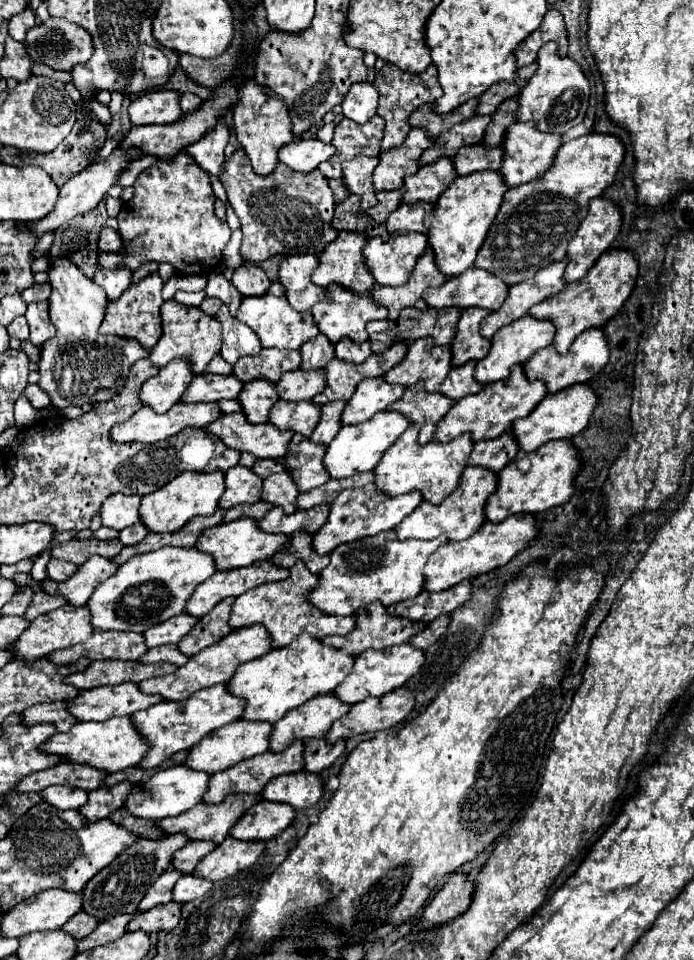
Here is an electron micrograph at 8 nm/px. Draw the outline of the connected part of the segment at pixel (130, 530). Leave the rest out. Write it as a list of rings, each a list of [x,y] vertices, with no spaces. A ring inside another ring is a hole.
[[[136,522],[134,526],[128,526],[128,528],[124,528],[122,532],[120,532],[120,542],[124,542],[126,546],[130,546],[130,544],[138,544],[138,542],[142,542],[144,538],[146,538],[146,534],[148,534],[148,528],[142,524],[142,522]]]

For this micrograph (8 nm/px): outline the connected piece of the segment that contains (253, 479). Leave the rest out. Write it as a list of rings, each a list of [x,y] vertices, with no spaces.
[[[234,466],[226,472],[226,492],[220,498],[220,508],[232,508],[236,504],[254,504],[260,500],[262,478],[246,466]]]

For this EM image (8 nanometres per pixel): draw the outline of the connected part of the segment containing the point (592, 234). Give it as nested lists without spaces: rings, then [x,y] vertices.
[[[598,196],[598,198],[590,200],[588,216],[582,220],[582,224],[576,230],[572,242],[568,244],[568,258],[570,258],[570,262],[566,266],[566,282],[576,282],[576,280],[584,278],[584,274],[592,268],[592,264],[600,258],[600,254],[610,248],[610,244],[614,242],[614,238],[620,232],[620,226],[622,226],[622,212],[610,198]]]

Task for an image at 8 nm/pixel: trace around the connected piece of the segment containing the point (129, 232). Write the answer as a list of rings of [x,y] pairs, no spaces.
[[[186,152],[170,160],[158,160],[138,176],[134,198],[118,214],[118,230],[124,238],[124,252],[98,252],[102,268],[128,266],[136,270],[140,264],[156,260],[170,262],[180,276],[216,270],[222,264],[222,250],[232,234],[226,220],[214,214],[214,192],[208,176]]]

